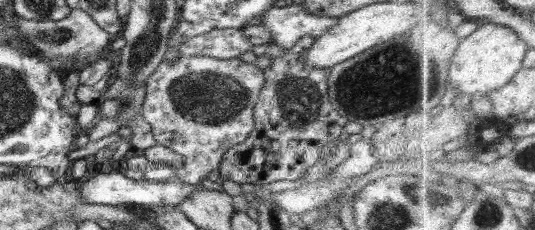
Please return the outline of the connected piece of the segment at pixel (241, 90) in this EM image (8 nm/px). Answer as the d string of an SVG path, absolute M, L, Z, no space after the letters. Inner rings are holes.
M180 56L172 61L162 61L156 71L146 79L145 82L145 100L142 106L143 119L152 127L152 134L156 139L156 145L162 145L171 148L176 154L180 154L185 158L184 165L175 168L176 180L185 182L186 184L198 185L204 178L215 168L219 168L224 153L230 149L239 145L246 140L246 137L252 132L254 128L254 116L253 109L255 104L259 100L260 89L264 86L264 70L256 67L254 63L248 63L242 61L240 58L232 58L228 60L220 60L212 58L211 56Z

